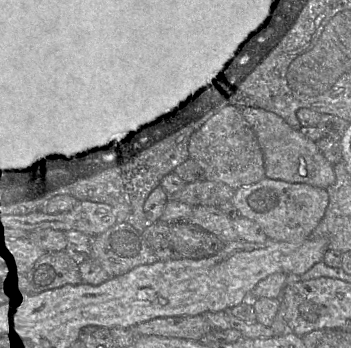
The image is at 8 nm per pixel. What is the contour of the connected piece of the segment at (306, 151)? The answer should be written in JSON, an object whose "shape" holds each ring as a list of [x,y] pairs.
{"shape":[[[254,107],[243,108],[241,112],[253,129],[263,152],[266,177],[325,189],[335,182],[334,165],[321,153],[316,142],[293,129],[273,112]]]}

